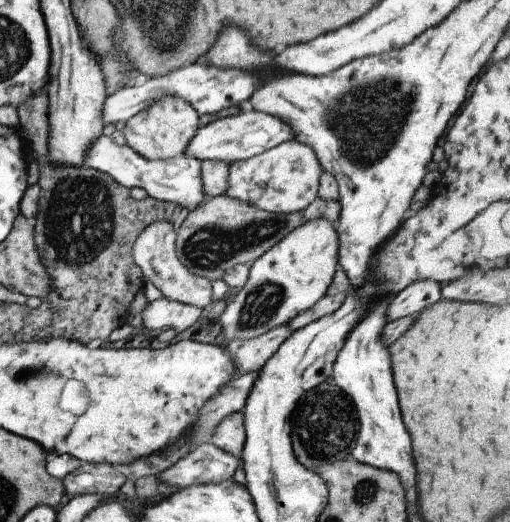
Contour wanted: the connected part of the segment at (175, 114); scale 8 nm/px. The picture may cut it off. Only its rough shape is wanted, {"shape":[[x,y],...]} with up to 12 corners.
{"shape":[[172,94],[120,127],[148,160],[184,155],[199,112]]}

